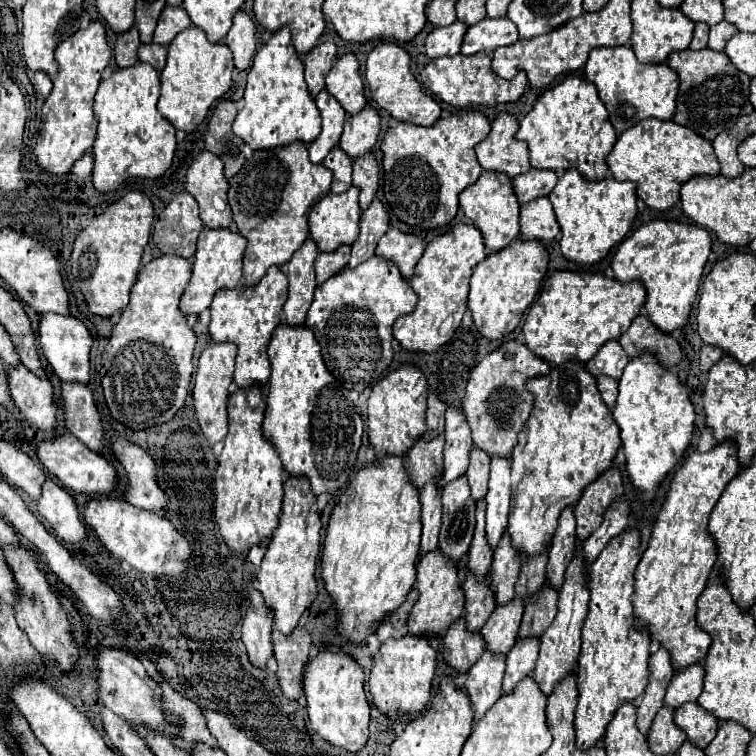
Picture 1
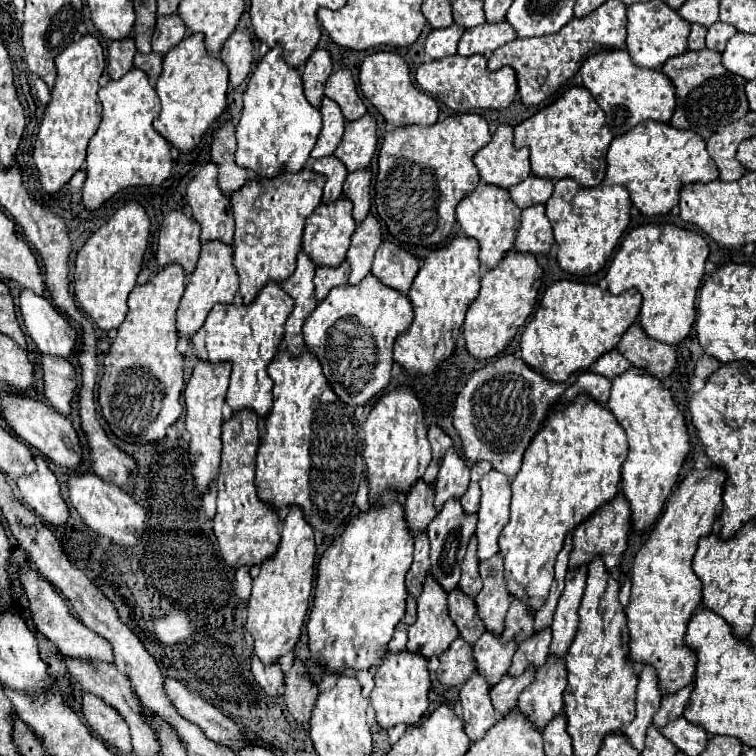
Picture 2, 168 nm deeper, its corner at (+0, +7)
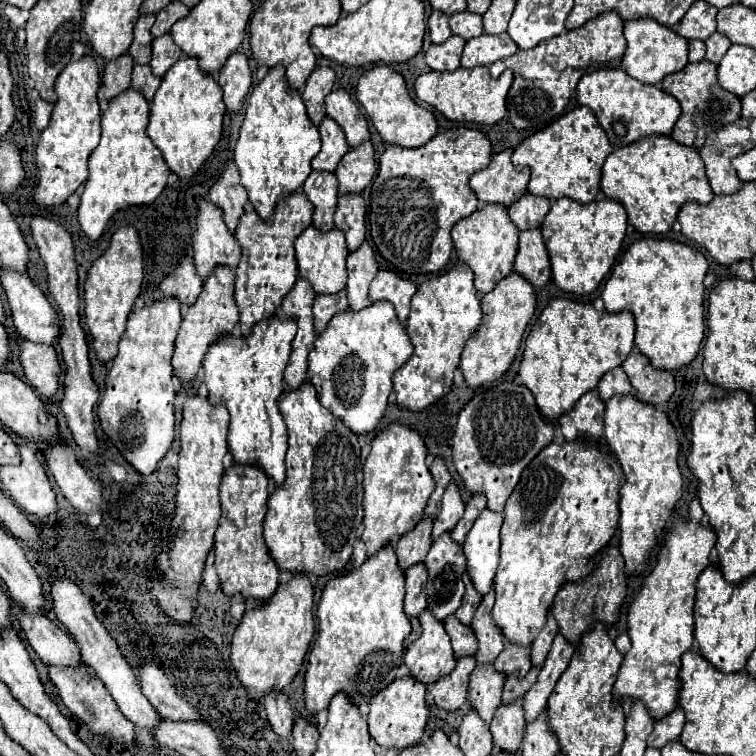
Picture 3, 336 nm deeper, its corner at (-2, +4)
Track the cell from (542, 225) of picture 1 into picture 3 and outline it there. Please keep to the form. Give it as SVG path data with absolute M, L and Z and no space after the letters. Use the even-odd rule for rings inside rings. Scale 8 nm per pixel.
M540 227L520 231L520 247L514 261L514 271L524 275L536 289L544 287L550 281L550 259Z

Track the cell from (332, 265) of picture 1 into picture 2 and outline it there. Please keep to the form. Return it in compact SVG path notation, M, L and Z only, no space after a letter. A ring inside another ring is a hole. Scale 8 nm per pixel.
M342 262L338 268L318 268L316 276L314 276L318 302L322 302L332 288L346 284L348 274L350 274L350 264L348 262Z

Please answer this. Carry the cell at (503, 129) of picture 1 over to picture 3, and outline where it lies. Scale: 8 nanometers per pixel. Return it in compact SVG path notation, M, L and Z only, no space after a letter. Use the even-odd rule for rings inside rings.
M512 149L494 153L490 165L472 175L470 187L482 203L502 203L510 207L526 191L530 181L530 169L514 169L510 155Z

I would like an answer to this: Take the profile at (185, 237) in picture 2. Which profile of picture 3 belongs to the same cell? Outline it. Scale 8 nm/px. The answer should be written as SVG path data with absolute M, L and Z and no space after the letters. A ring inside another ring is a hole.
M182 253L178 259L178 265L170 275L164 277L164 281L158 285L158 291L164 293L162 297L178 297L184 305L190 305L196 301L196 297L202 291L202 281L196 271L194 259L188 253Z

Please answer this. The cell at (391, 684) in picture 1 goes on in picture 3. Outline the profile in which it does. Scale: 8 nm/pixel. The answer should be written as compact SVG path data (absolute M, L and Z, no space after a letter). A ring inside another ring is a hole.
M402 677L392 681L388 687L384 687L380 693L376 693L370 699L370 715L368 715L368 731L372 739L382 745L384 749L388 747L398 747L406 749L414 745L422 733L424 725L428 721L428 707L426 707L426 685L416 681L414 677Z

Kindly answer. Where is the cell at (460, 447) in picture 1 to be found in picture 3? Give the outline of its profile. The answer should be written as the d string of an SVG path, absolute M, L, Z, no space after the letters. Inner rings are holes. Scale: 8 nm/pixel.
M450 481L450 485L446 487L444 497L442 497L440 513L434 519L432 537L438 537L442 531L452 531L452 527L458 523L462 513L464 513L464 501L462 501L460 489L458 489L456 481Z

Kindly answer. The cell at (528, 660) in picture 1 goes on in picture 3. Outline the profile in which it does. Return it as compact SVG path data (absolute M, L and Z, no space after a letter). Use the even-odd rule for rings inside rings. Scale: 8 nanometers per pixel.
M516 699L514 703L500 705L492 717L490 733L494 737L494 749L502 751L518 751L520 739L524 737L524 707L522 699Z

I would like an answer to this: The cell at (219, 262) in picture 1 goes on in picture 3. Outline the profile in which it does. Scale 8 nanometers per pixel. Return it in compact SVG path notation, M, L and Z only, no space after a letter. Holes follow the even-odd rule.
M218 265L216 271L212 271L206 283L202 285L202 293L198 295L196 303L188 307L176 337L176 351L172 357L172 365L174 365L174 373L180 377L184 385L190 385L194 381L208 345L220 335L232 333L236 323L238 323L238 307L234 301L234 273L228 265Z

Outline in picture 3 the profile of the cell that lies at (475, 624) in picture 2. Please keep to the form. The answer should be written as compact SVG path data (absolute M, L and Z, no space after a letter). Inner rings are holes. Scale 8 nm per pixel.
M448 615L444 621L444 627L452 639L452 647L454 647L454 657L466 657L466 655L474 655L478 649L478 639L472 633L470 625L460 623L454 615Z

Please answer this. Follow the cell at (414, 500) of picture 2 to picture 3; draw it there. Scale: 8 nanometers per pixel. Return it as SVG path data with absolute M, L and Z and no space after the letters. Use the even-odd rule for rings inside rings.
M420 519L414 529L396 539L396 555L402 569L424 561L432 543L432 519Z

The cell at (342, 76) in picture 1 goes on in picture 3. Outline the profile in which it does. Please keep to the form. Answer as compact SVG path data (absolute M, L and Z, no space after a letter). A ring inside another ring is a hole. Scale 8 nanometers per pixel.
M336 89L326 99L326 115L332 117L346 133L346 141L350 147L360 145L364 139L370 137L368 121L360 113L358 105L350 99L344 89Z

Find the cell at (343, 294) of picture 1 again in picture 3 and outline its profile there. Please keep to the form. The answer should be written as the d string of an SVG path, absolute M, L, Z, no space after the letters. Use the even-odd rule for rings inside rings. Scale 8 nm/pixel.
M378 301L370 303L368 307L360 311L340 311L336 313L328 327L316 335L314 347L308 355L308 379L316 387L318 399L324 407L328 407L336 417L342 417L342 421L348 425L348 429L360 433L370 433L376 429L380 417L386 411L388 395L392 391L392 373L412 355L414 347L410 343L410 337L406 333L404 323L398 319L392 303Z

